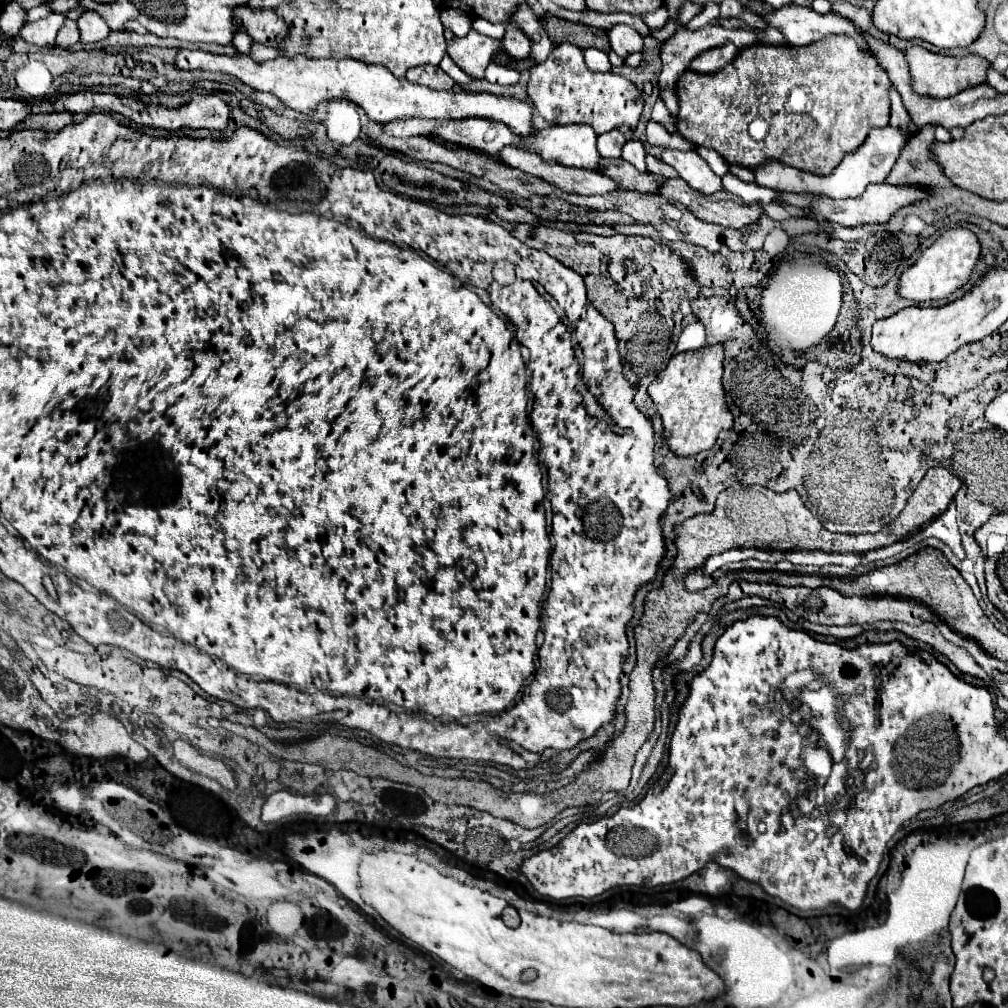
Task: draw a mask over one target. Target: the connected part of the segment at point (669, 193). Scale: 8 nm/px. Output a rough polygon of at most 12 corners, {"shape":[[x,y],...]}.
{"shape":[[680,177],[664,179],[658,195],[698,219],[740,229],[764,211],[720,191],[704,195]]}

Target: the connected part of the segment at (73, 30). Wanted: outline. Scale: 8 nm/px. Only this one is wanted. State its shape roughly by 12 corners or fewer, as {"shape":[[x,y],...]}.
{"shape":[[66,21],[58,31],[56,45],[62,49],[78,43],[76,21]]}

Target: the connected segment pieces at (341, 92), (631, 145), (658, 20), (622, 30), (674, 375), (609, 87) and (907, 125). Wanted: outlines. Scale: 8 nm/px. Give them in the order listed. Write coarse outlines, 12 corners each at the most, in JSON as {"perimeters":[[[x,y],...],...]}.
{"perimeters":[[[178,49],[184,71],[220,71],[312,115],[346,99],[376,123],[488,117],[530,133],[532,105],[432,91],[352,59]],[[626,141],[622,159],[640,173],[646,171],[646,151],[642,141]],[[666,7],[644,15],[650,29],[662,29],[668,21]],[[628,25],[608,31],[610,49],[626,59],[644,51],[642,35]],[[724,345],[678,353],[650,383],[668,447],[712,449],[734,425]],[[556,45],[530,69],[528,99],[550,125],[600,135],[638,125],[644,93]],[[896,89],[890,93],[890,125],[912,129],[912,119]]]}

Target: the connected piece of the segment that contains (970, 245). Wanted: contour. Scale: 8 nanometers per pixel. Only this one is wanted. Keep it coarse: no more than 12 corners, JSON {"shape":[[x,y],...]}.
{"shape":[[948,229],[900,277],[912,301],[946,299],[980,263],[978,237]]}

